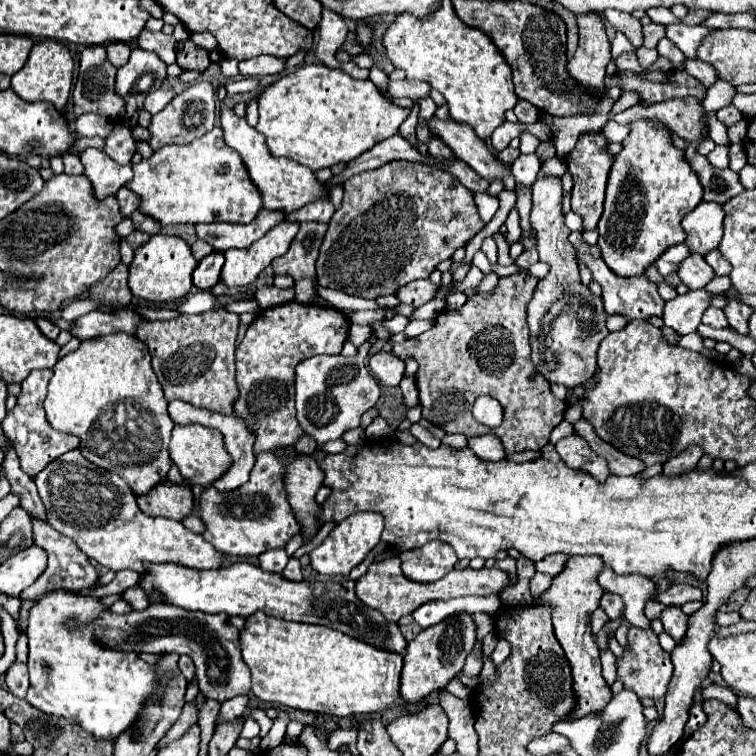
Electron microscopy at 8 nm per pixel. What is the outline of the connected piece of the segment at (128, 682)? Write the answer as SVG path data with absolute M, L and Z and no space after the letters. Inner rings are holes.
M68 589L50 591L32 605L28 615L28 627L26 627L26 633L30 639L30 653L28 653L30 689L28 689L26 701L48 715L72 719L96 739L116 741L138 719L140 711L146 707L146 701L154 693L154 689L164 685L158 675L158 667L142 661L140 653L110 649L110 647L104 647L100 641L96 641L94 621L104 611L110 611L110 605L104 605L100 597L84 595ZM66 623L74 623L76 627L70 629L66 627Z

